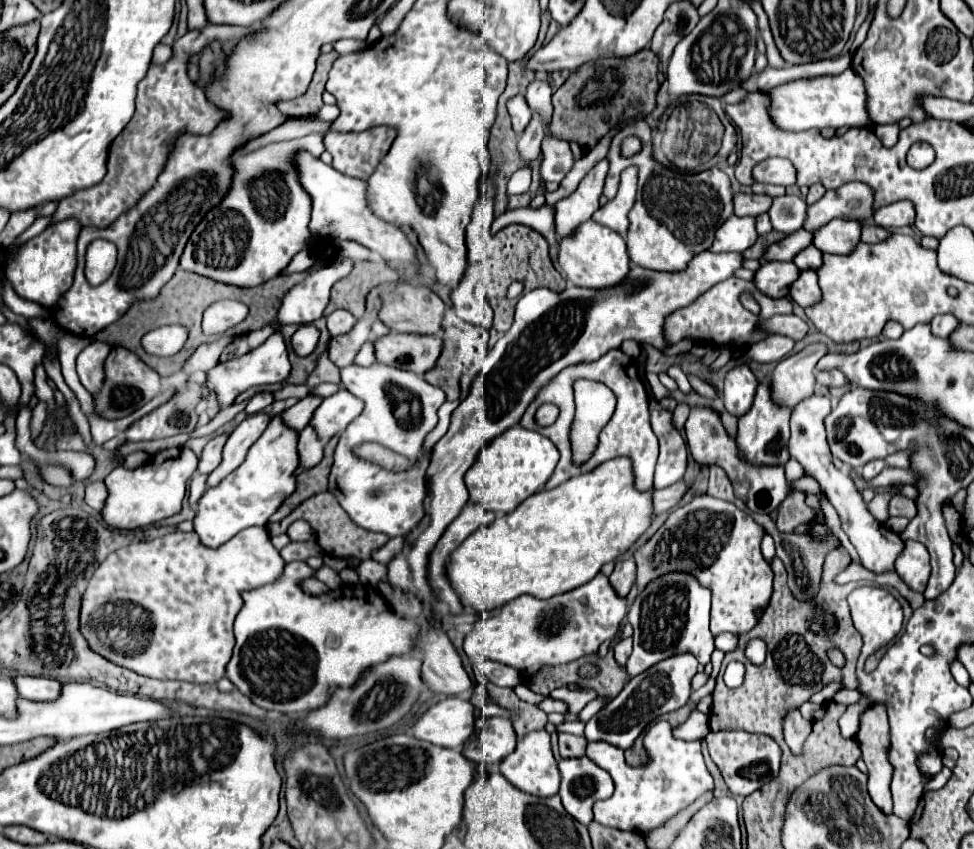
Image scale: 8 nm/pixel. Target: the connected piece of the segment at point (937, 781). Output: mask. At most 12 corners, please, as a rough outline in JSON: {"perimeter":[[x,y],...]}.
{"perimeter":[[947,767],[927,781],[927,791],[941,789],[949,781],[951,771]]}

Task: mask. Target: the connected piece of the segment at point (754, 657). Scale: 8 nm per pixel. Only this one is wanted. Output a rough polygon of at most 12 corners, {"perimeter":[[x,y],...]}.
{"perimeter":[[749,639],[745,657],[753,665],[765,661],[767,645],[763,639]]}

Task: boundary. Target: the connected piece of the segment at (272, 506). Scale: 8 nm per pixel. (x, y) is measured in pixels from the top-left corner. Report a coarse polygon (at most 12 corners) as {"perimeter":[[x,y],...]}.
{"perimeter":[[281,413],[197,503],[201,543],[265,527],[295,491],[299,431]]}

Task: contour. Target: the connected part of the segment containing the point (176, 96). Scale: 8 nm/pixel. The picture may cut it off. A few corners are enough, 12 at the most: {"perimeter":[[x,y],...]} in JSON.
{"perimeter":[[151,63],[103,181],[51,223],[111,225],[153,187],[179,133],[225,117],[187,69]]}

